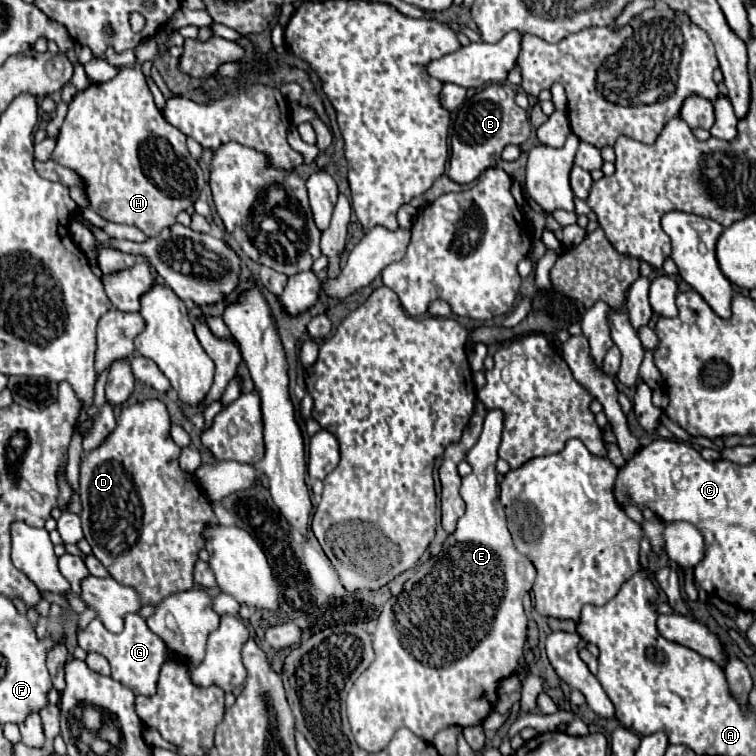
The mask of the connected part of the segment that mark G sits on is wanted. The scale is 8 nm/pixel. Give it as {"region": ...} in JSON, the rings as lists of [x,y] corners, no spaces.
{"region":[[[127,614],[125,616],[125,628],[123,632],[119,634],[113,634],[109,632],[103,622],[99,618],[95,618],[83,632],[77,634],[79,638],[79,646],[85,650],[85,652],[99,652],[103,654],[109,664],[111,664],[111,678],[119,680],[123,686],[127,686],[135,696],[147,696],[151,698],[157,690],[157,678],[159,678],[159,672],[161,672],[161,666],[169,660],[179,660],[181,664],[189,664],[187,658],[181,658],[179,654],[173,654],[167,644],[157,636],[153,634],[145,620],[139,616],[139,614]]]}

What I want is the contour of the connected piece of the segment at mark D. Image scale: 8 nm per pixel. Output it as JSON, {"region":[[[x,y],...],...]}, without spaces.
{"region":[[[145,400],[125,406],[117,420],[115,432],[95,452],[87,452],[81,460],[81,526],[95,558],[123,586],[137,590],[141,604],[159,606],[165,596],[191,590],[193,566],[199,550],[205,546],[205,528],[219,526],[211,502],[195,484],[195,476],[179,468],[181,448],[171,440],[171,422],[165,404]]]}

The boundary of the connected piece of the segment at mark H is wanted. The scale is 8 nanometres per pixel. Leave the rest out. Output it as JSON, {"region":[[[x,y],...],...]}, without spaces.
{"region":[[[155,38],[143,40],[135,50],[137,64],[133,68],[121,68],[113,80],[103,84],[91,84],[71,100],[69,112],[59,130],[57,146],[53,150],[53,160],[61,166],[75,170],[85,180],[85,194],[93,210],[101,218],[117,224],[135,226],[145,236],[157,236],[163,228],[175,224],[175,216],[181,210],[193,206],[205,186],[205,176],[197,160],[189,154],[185,146],[185,134],[175,126],[167,124],[167,120],[163,120],[141,72],[141,62],[149,60],[151,56],[155,58],[157,54]]]}

